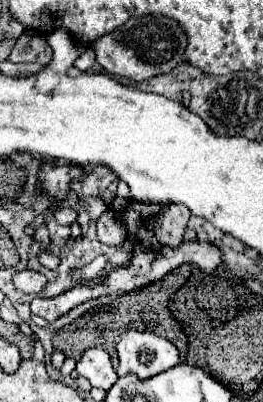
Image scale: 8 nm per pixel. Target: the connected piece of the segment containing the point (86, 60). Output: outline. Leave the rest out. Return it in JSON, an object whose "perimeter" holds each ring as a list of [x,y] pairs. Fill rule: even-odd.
{"perimeter":[[[89,47],[89,49],[85,49],[85,53],[75,61],[75,67],[81,69],[81,71],[87,71],[93,63],[95,63],[95,53],[93,53],[93,49]]]}

